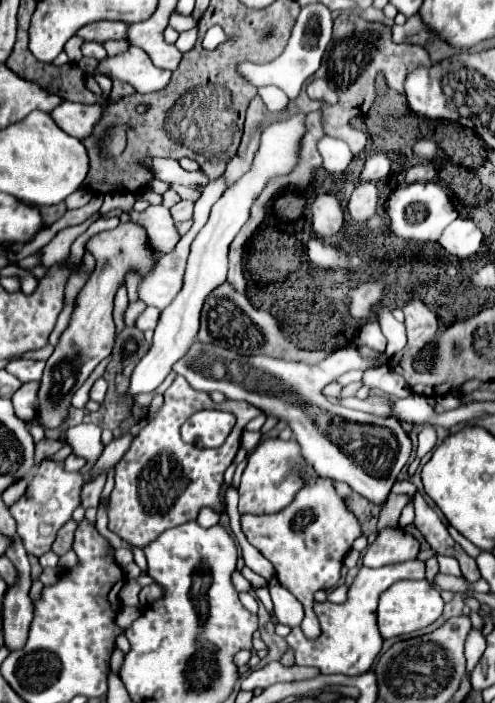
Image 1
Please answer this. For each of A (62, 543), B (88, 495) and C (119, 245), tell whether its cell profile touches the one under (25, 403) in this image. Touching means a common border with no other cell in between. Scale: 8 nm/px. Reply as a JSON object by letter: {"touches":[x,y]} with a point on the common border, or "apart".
{"A":"apart","B":"apart","C":{"touches":[37,403]}}

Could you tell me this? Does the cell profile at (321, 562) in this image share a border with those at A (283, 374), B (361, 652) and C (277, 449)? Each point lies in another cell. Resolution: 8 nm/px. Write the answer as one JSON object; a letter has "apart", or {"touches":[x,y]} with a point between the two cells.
{"A":{"touches":[326,476]},"B":{"touches":[318,622]},"C":{"touches":[284,507]}}

